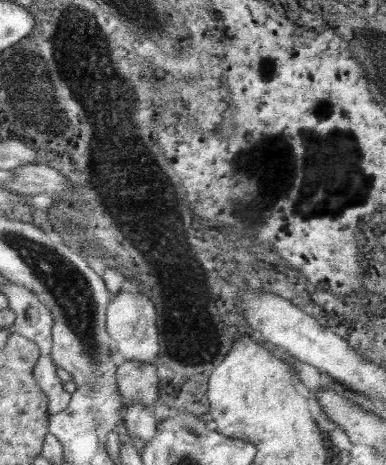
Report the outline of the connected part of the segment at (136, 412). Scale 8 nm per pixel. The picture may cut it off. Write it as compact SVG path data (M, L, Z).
M142 403L127 404L124 421L130 438L152 440L156 434L158 420L154 415L154 406L146 407Z

